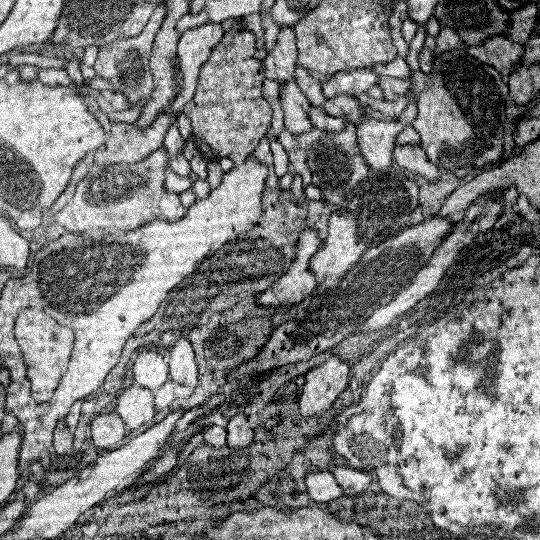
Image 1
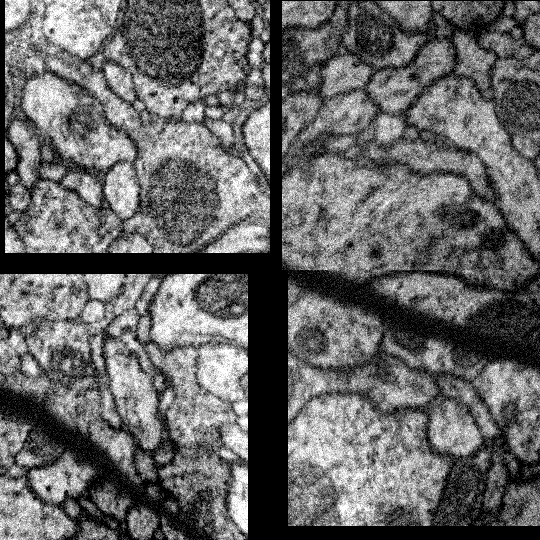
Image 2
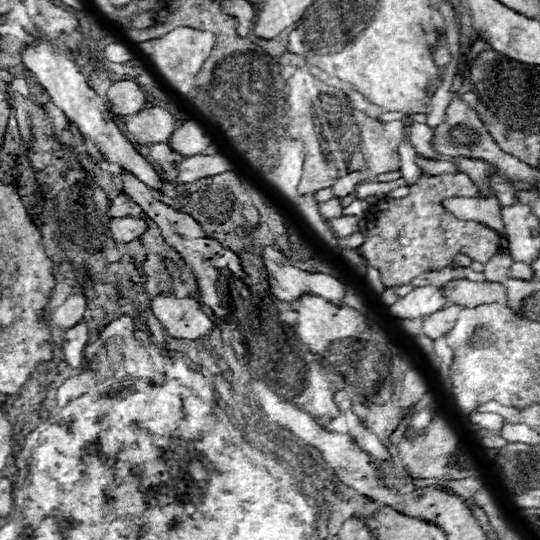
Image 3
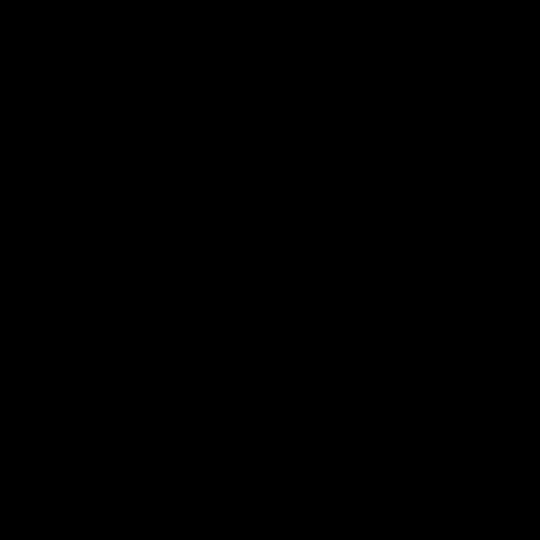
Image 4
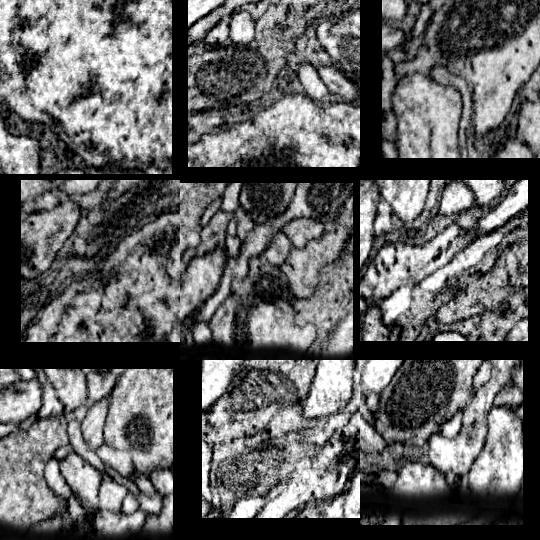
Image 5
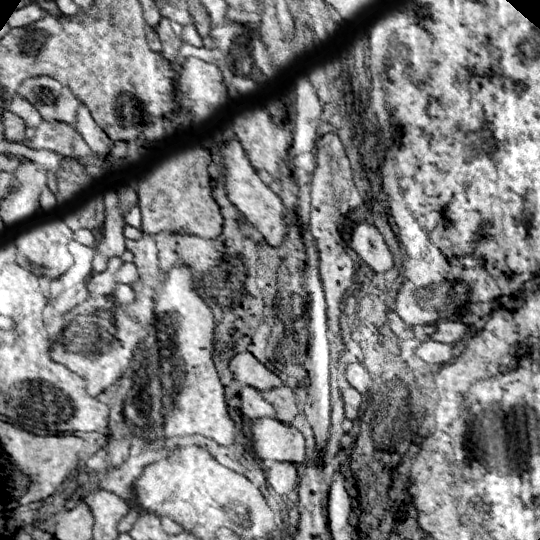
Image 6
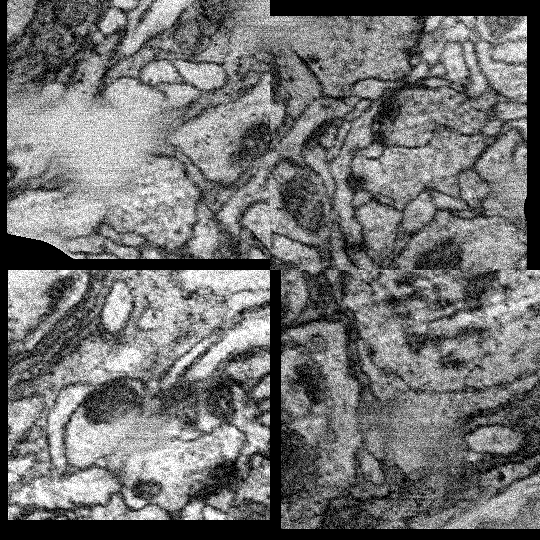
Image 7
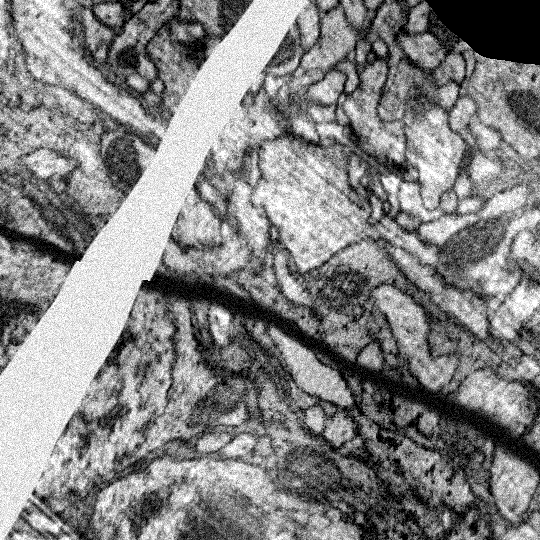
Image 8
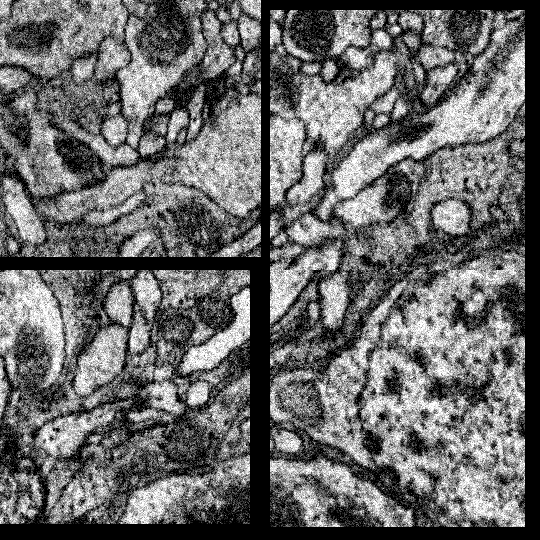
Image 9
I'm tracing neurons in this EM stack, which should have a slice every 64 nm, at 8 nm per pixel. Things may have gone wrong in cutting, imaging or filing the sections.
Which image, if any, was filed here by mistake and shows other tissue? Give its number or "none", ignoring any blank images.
2

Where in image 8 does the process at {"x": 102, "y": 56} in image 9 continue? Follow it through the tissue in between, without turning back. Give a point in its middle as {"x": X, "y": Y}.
{"x": 460, "y": 114}

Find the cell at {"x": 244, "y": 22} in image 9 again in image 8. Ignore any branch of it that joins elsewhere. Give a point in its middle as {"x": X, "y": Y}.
{"x": 326, "y": 92}

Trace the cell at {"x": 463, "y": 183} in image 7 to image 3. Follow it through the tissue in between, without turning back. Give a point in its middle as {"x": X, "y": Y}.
{"x": 505, "y": 192}

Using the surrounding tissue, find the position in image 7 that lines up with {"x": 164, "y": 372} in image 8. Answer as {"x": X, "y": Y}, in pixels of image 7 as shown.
{"x": 450, "y": 384}

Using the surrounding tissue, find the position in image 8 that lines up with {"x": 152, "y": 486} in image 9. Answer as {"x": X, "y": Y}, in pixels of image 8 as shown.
{"x": 347, "y": 519}

